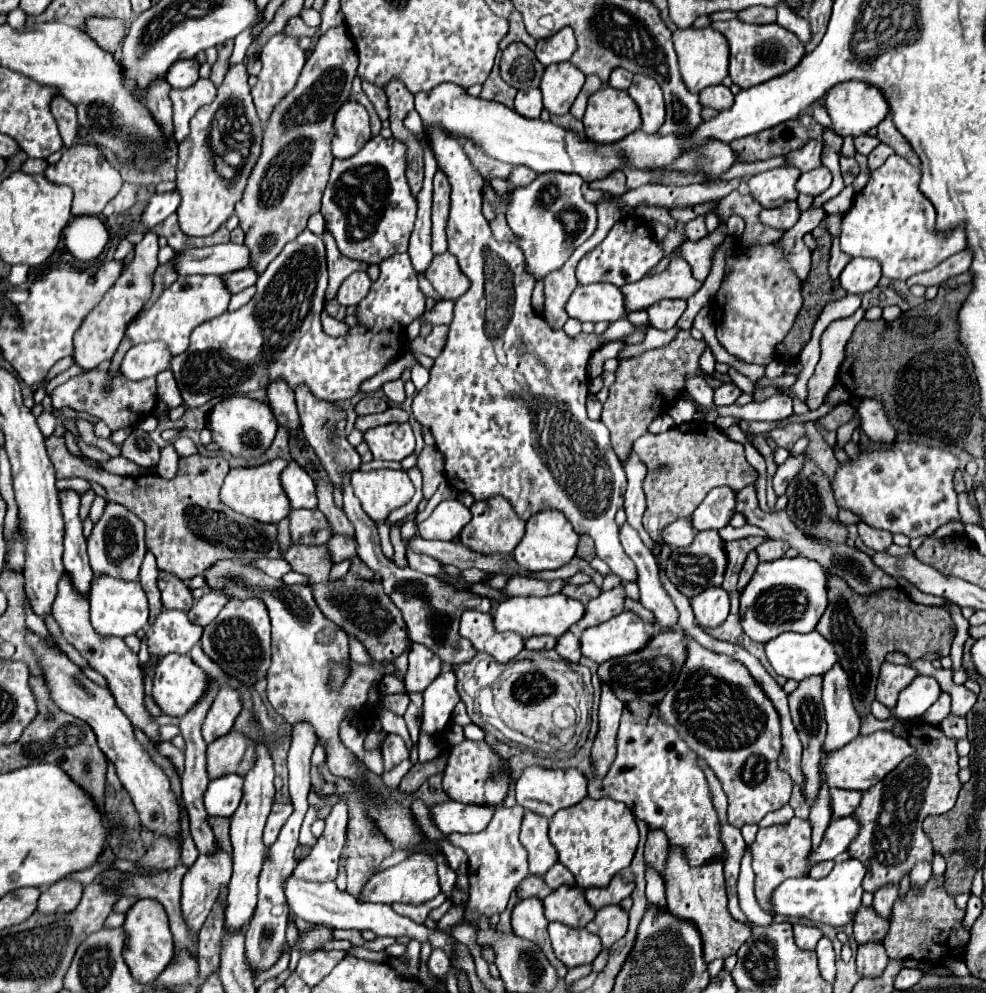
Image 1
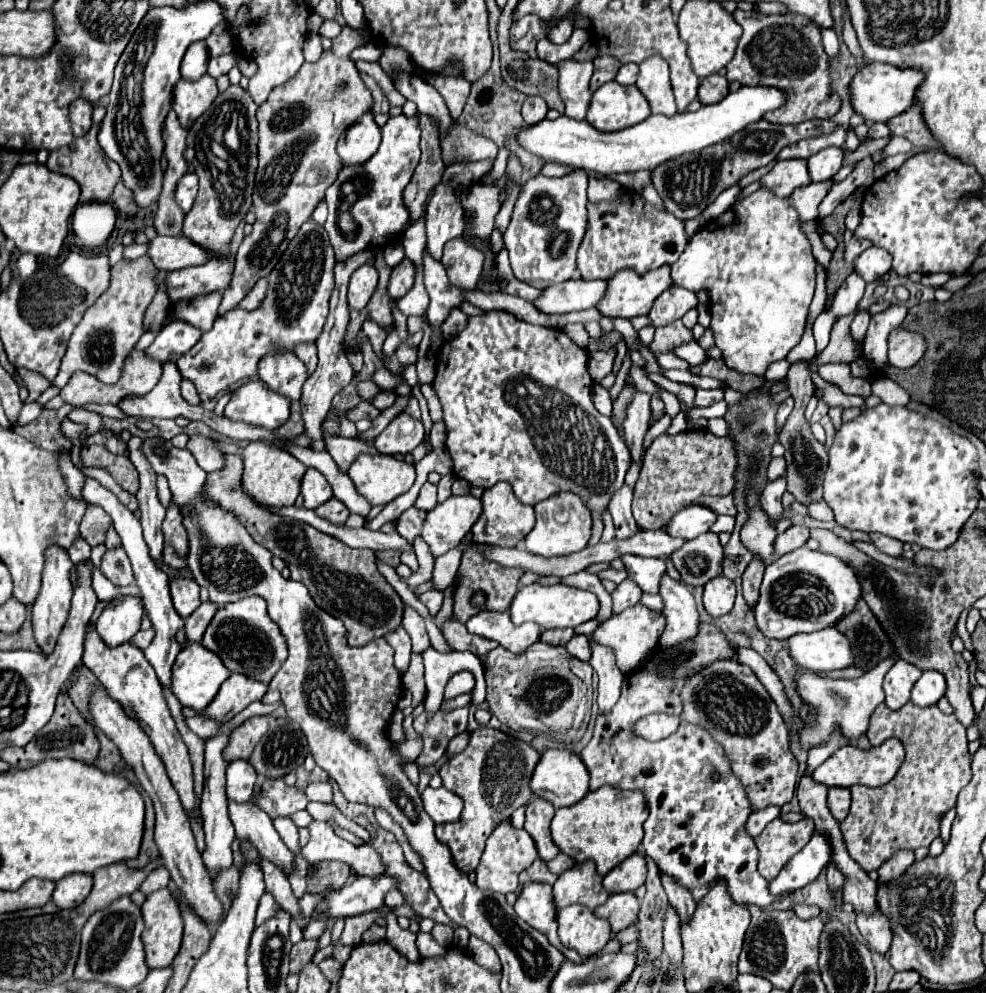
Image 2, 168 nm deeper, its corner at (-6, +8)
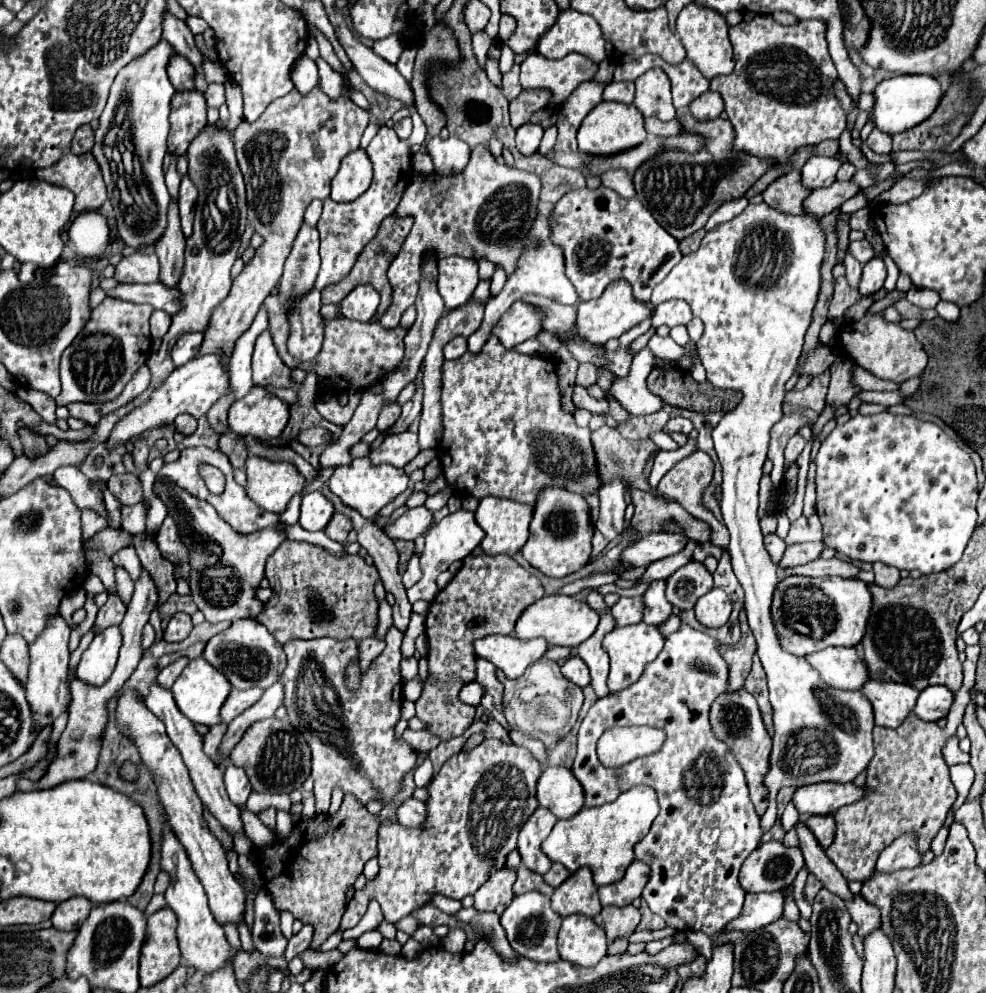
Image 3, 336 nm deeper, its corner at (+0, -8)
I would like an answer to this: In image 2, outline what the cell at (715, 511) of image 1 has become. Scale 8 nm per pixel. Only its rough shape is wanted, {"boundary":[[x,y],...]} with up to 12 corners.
{"boundary":[[682,508],[666,524],[684,540],[708,532],[716,516],[708,508]]}

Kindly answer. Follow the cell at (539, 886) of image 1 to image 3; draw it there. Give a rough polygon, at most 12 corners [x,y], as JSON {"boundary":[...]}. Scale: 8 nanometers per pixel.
{"boundary":[[526,866],[518,868],[514,894],[530,890],[552,896],[540,874],[530,872]]}

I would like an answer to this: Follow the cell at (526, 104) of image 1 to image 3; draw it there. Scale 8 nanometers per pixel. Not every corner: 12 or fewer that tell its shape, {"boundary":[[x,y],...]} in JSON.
{"boundary":[[522,124],[516,130],[516,148],[522,154],[536,152],[544,128]]}

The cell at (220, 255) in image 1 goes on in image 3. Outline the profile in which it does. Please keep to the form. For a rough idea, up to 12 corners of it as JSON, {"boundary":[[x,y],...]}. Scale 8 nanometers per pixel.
{"boundary":[[154,252],[124,256],[114,276],[120,282],[160,282]]}

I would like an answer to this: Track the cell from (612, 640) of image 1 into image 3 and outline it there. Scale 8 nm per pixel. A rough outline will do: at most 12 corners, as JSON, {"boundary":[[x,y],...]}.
{"boundary":[[644,622],[604,636],[610,692],[634,684],[664,648]]}

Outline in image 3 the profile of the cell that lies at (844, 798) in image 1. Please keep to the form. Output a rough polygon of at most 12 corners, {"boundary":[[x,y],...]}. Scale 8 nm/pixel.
{"boundary":[[806,816],[822,848],[836,836],[834,816]]}

